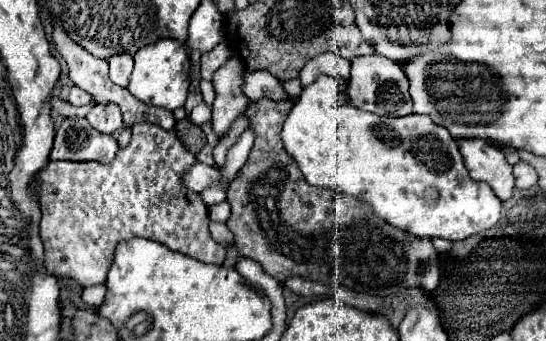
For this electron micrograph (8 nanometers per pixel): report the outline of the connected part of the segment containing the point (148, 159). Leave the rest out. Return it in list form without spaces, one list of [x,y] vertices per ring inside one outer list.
[[[139,123],[133,125],[133,139],[125,149],[119,149],[111,163],[99,161],[49,161],[29,185],[31,195],[41,207],[41,241],[45,247],[45,269],[51,275],[63,275],[75,279],[83,289],[101,285],[107,281],[113,253],[121,241],[133,237],[153,239],[167,245],[171,251],[185,253],[193,259],[221,265],[231,245],[217,243],[209,233],[209,213],[201,199],[201,193],[189,189],[183,183],[183,173],[195,163],[195,155],[189,153],[175,131],[165,131],[159,125]]]

